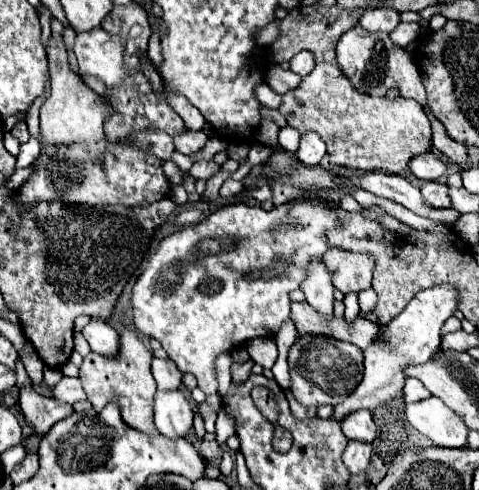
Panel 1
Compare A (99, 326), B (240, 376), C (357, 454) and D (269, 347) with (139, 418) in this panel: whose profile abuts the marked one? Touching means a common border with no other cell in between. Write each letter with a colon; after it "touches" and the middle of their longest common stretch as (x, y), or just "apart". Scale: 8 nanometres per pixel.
A: touches (109, 355)
B: apart
C: apart
D: apart

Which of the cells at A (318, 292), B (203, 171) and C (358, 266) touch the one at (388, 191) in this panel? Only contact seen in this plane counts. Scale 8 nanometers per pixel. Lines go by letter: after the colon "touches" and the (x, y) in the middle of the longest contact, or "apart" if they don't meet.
A: apart
B: apart
C: apart

